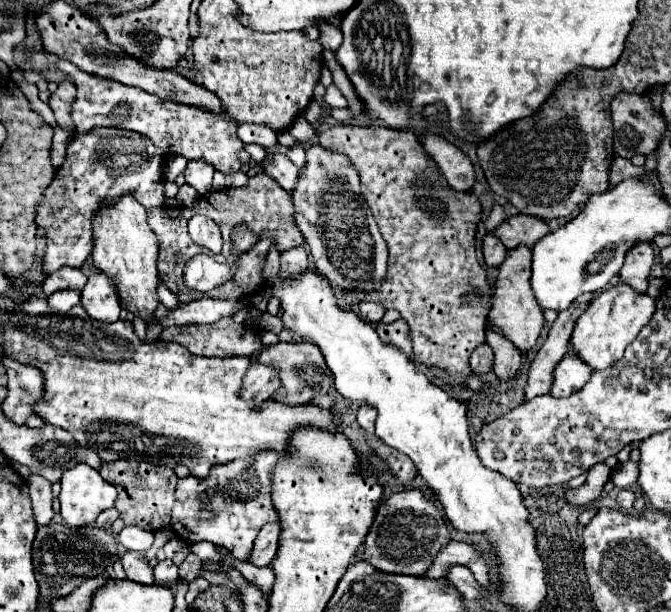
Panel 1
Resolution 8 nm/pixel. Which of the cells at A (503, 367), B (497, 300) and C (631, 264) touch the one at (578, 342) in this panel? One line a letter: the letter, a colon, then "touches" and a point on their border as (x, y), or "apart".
A: apart
B: apart
C: touches (633, 288)

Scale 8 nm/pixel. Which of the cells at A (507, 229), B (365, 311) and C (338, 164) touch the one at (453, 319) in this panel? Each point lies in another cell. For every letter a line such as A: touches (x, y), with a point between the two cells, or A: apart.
A: apart
B: touches (374, 302)
C: touches (368, 206)

